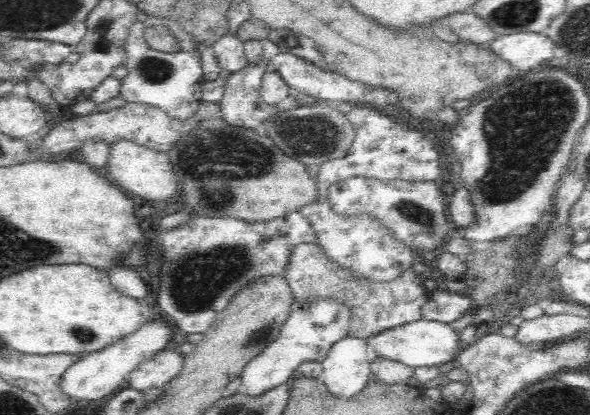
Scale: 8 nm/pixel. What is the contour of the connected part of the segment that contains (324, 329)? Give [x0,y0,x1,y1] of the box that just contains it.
[240,300,350,396]

